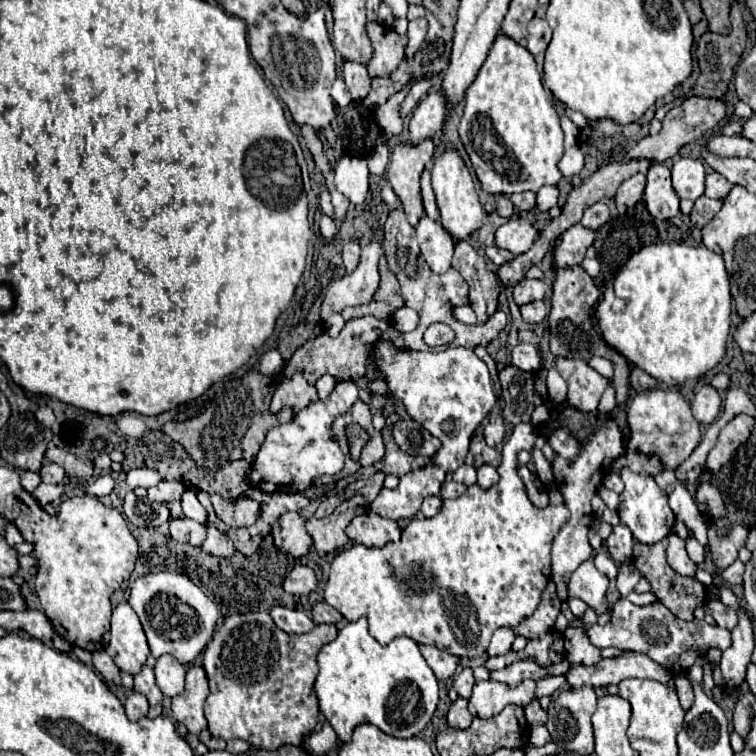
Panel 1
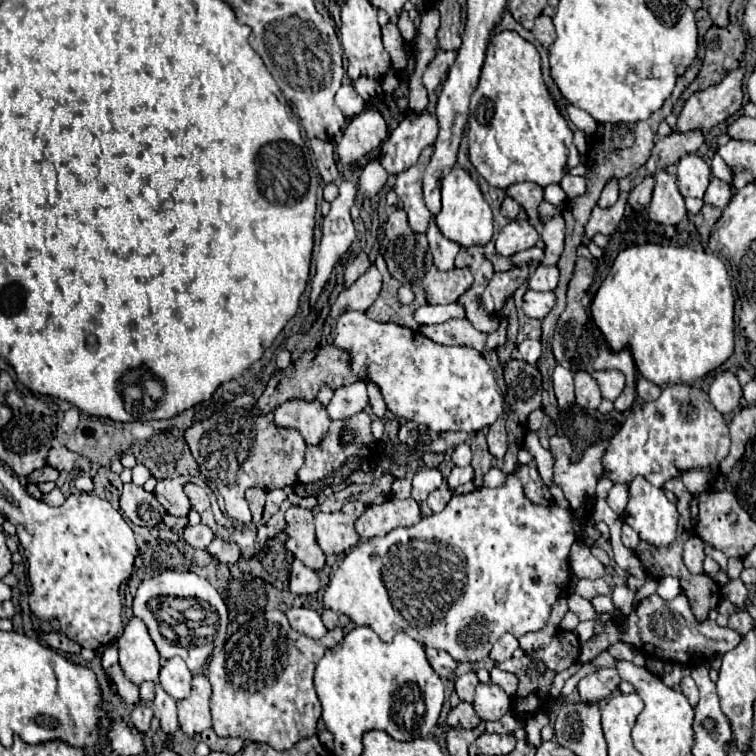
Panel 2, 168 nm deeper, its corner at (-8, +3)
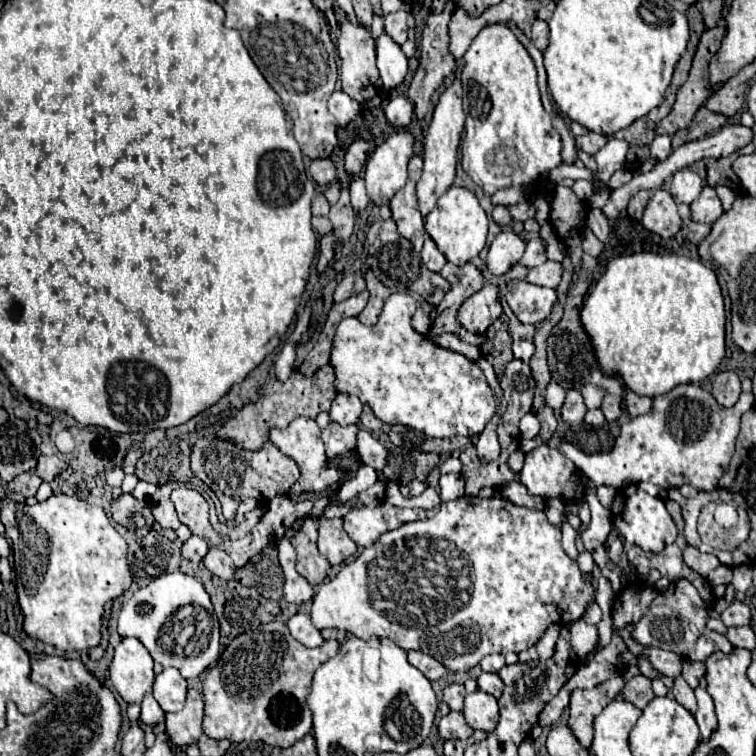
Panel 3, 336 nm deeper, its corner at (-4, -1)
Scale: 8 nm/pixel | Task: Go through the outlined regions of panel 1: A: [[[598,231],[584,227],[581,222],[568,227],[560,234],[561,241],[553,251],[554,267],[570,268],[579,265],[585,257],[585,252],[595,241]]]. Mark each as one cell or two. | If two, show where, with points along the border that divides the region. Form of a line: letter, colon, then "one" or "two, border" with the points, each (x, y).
A: one

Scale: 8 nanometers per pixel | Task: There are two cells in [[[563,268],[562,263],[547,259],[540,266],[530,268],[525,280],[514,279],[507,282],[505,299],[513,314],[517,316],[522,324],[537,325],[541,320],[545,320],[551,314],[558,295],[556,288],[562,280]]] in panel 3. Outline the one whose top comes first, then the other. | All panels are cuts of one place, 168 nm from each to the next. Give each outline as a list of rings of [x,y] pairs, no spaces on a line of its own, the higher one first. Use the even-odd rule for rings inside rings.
[[[547,259],[540,266],[530,268],[526,280],[537,286],[556,289],[563,275],[562,263]]]
[[[514,279],[507,282],[505,299],[522,324],[537,325],[551,314],[558,295],[556,289]]]

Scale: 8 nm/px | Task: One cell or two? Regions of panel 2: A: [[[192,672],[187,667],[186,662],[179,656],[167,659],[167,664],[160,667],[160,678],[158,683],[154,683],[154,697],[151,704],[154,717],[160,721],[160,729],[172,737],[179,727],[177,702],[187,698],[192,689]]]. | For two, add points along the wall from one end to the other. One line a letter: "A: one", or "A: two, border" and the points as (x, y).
A: two, border (158, 682), (170, 695), (178, 700)

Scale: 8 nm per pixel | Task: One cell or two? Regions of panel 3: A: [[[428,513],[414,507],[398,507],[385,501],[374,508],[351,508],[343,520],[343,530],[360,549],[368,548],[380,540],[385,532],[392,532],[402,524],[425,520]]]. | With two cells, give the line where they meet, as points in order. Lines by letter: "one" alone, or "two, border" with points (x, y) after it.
A: one

